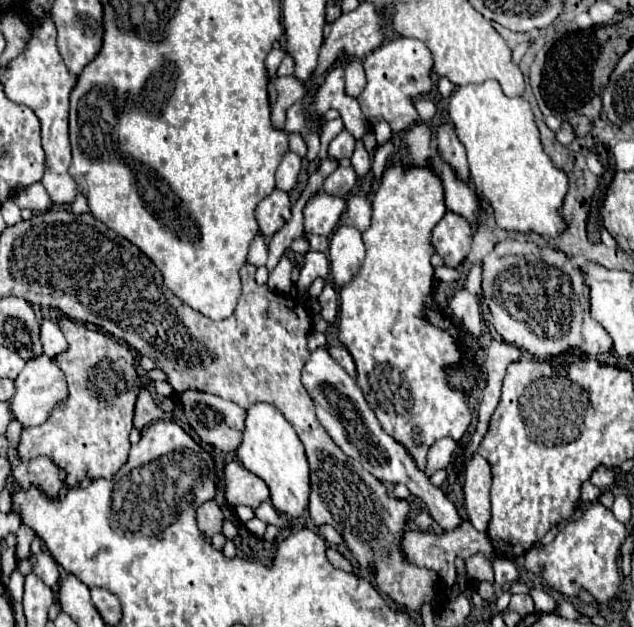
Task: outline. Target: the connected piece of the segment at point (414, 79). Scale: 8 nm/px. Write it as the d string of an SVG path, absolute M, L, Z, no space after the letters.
M400 36L388 44L382 44L376 52L366 56L364 72L366 86L356 100L370 126L374 126L378 120L386 120L392 132L404 132L420 122L414 108L414 98L428 94L432 88L432 52L424 46L424 42Z

